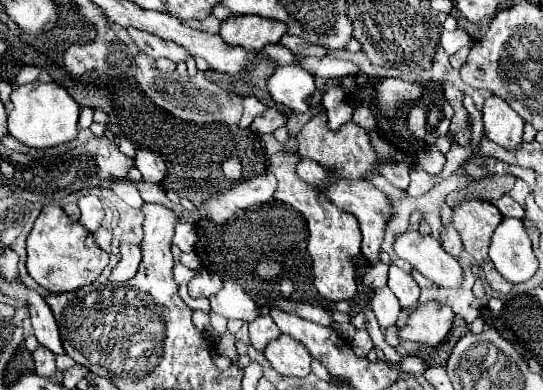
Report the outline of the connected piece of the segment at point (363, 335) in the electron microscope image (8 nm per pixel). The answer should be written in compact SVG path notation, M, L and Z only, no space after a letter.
M357 329L357 333L355 333L355 337L353 337L353 351L357 353L357 355L367 355L371 349L373 349L373 343L371 343L371 337L369 337L369 333L365 331L365 329Z

